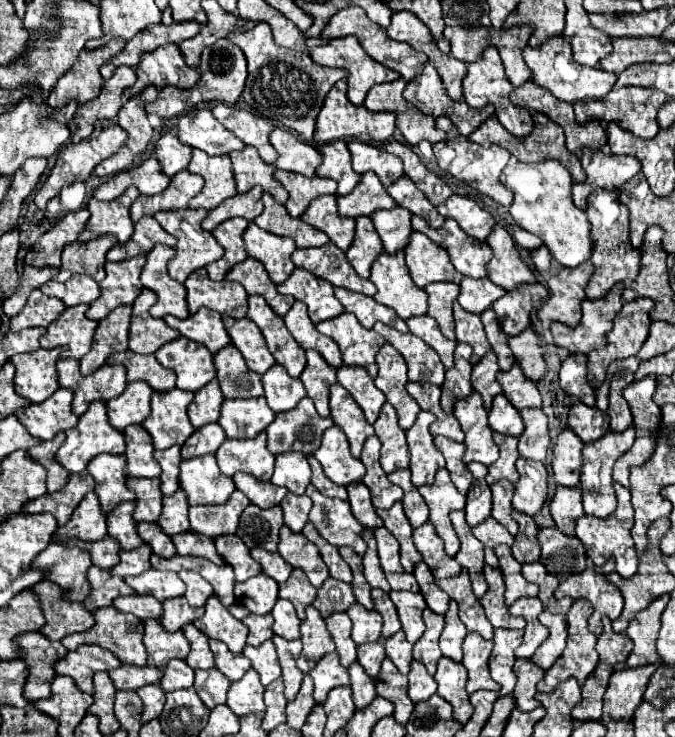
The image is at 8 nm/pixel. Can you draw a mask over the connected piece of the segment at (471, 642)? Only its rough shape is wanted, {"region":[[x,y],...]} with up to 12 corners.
{"region":[[477,633],[463,641],[469,673],[469,695],[479,689],[499,689],[489,675],[487,659],[493,641]]}

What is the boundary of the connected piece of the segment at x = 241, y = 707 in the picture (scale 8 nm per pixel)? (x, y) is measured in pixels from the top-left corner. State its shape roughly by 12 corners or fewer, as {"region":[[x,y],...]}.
{"region":[[249,669],[231,683],[227,707],[235,715],[265,711],[259,675]]}

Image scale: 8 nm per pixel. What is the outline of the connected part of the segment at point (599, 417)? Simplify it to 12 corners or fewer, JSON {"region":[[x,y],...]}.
{"region":[[575,403],[569,429],[583,443],[609,431],[609,415],[597,407]]}

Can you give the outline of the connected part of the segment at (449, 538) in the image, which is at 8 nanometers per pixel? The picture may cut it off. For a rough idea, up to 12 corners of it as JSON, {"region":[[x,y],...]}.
{"region":[[447,469],[419,493],[431,511],[429,521],[455,557],[459,539],[449,521],[453,509],[465,507]]}

